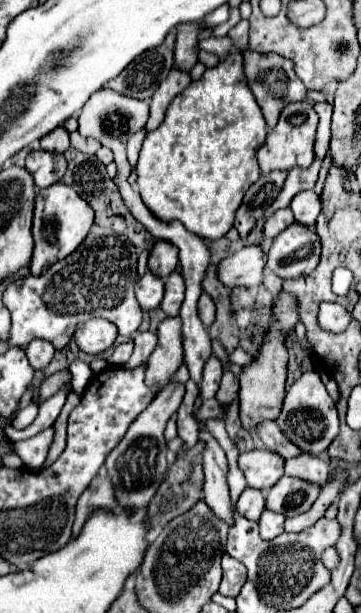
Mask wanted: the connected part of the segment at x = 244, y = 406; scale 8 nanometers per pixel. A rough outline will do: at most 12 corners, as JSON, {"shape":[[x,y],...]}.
{"shape":[[273,301],[271,325],[257,361],[239,381],[239,417],[247,431],[275,421],[287,377],[285,335],[297,301]]}

